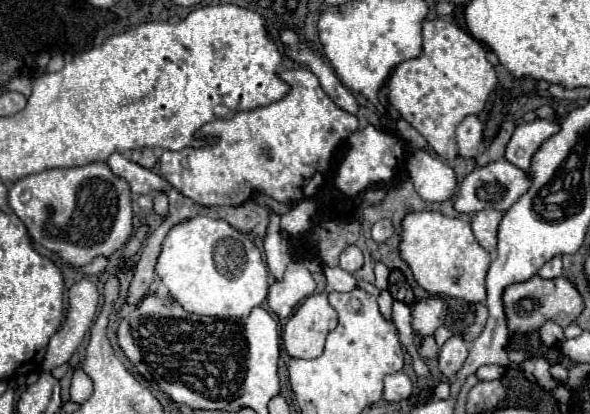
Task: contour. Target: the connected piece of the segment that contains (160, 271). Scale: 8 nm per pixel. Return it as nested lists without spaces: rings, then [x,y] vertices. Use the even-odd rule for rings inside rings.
[[[205,215],[187,219],[175,225],[167,239],[163,241],[161,255],[157,259],[157,275],[167,285],[171,297],[183,305],[189,313],[215,315],[215,317],[247,317],[253,307],[261,305],[269,291],[267,267],[263,265],[259,249],[253,245],[251,237],[233,229],[227,221],[211,219]]]

